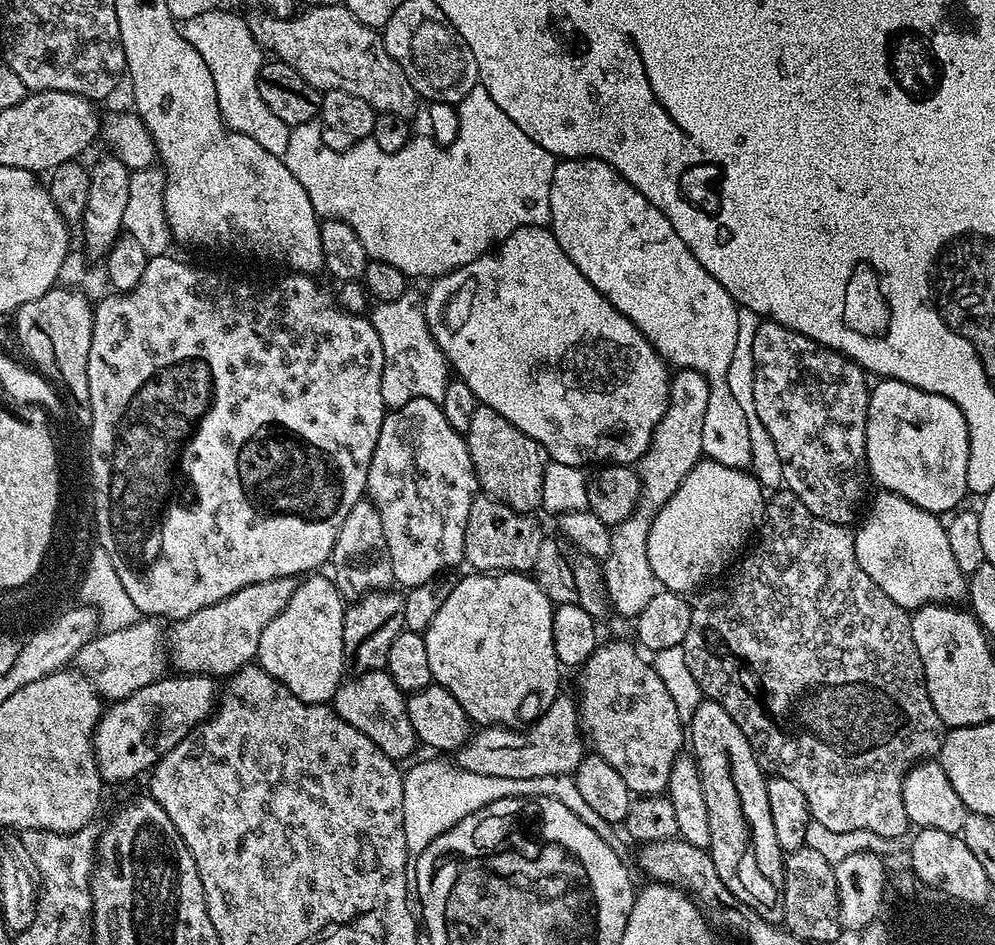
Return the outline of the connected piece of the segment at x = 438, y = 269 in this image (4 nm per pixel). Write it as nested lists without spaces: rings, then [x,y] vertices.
[[[479,82],[462,98],[456,108],[458,130],[452,144],[441,146],[431,135],[413,135],[406,146],[397,152],[378,150],[378,142],[371,138],[347,145],[345,152],[335,152],[320,145],[319,123],[295,125],[290,142],[282,157],[284,165],[302,182],[302,190],[310,194],[310,202],[317,216],[326,220],[341,220],[354,229],[354,234],[366,246],[369,260],[390,262],[409,278],[444,276],[453,268],[474,262],[484,253],[493,251],[500,241],[514,230],[530,226],[544,226],[551,221],[550,182],[558,160],[526,130],[518,130],[510,118],[486,94]]]

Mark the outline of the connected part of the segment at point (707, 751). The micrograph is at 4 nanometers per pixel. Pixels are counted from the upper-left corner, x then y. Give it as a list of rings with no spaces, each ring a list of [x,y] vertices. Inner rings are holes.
[[[704,698],[694,710],[691,720],[687,721],[686,740],[702,778],[702,794],[706,794],[706,810],[710,810],[710,830],[714,831],[716,816],[720,818],[728,816],[728,818],[736,818],[734,824],[744,824],[744,838],[750,838],[750,866],[748,868],[744,868],[744,864],[738,866],[731,858],[725,864],[720,864],[720,838],[712,838],[710,851],[714,866],[718,870],[718,878],[722,878],[726,890],[730,890],[730,894],[734,894],[738,902],[750,906],[750,910],[754,910],[758,918],[764,918],[766,922],[777,926],[783,925],[786,853],[779,848],[778,854],[772,854],[772,860],[768,860],[768,864],[764,860],[764,868],[760,868],[758,860],[754,858],[754,828],[750,824],[750,818],[742,802],[742,796],[744,796],[748,810],[756,810],[756,814],[760,812],[762,816],[766,816],[768,826],[764,828],[764,822],[762,822],[760,830],[774,832],[774,822],[770,818],[770,798],[766,798],[768,785],[766,773],[756,761],[746,734],[738,730],[738,722],[734,722],[734,718],[730,718],[730,714],[726,714],[726,710],[718,706],[718,702]],[[738,790],[742,790],[740,796],[738,796]]]

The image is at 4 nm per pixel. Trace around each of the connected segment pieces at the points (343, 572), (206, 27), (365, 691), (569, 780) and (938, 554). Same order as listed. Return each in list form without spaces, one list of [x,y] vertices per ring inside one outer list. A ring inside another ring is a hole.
[[[359,500],[354,510],[346,514],[346,522],[342,522],[342,530],[334,542],[331,568],[331,579],[335,580],[336,589],[348,602],[393,587],[394,566],[390,562],[390,546],[386,546],[386,530],[382,530],[382,518],[378,518],[378,510],[371,500]]]
[[[217,8],[202,12],[182,24],[184,37],[198,54],[202,54],[203,61],[209,67],[218,96],[228,96],[228,92],[236,92],[238,82],[240,86],[250,88],[252,80],[257,80],[257,74],[264,63],[263,49],[253,38],[247,19],[243,15],[240,17],[223,10]]]
[[[387,670],[361,672],[351,678],[345,679],[336,691],[334,711],[343,720],[350,722],[350,726],[362,730],[362,734],[366,734],[366,738],[370,738],[370,742],[374,742],[374,746],[382,750],[382,754],[397,762],[403,762],[418,748],[414,726],[410,726],[405,693],[398,686],[394,686],[394,678],[390,678]]]
[[[436,759],[440,760],[424,760],[421,764],[414,765],[409,772],[405,771],[403,773],[402,818],[404,819],[404,829],[406,830],[406,850],[409,857],[420,856],[422,850],[426,850],[426,846],[430,846],[430,842],[434,842],[434,838],[446,834],[446,830],[450,830],[458,822],[462,822],[462,818],[474,814],[474,810],[482,810],[490,802],[498,802],[502,798],[510,798],[511,796],[521,798],[548,796],[552,800],[562,802],[562,806],[566,806],[571,812],[578,814],[578,818],[582,818],[582,822],[586,822],[586,826],[590,826],[590,830],[594,830],[594,834],[598,834],[598,838],[609,842],[615,841],[617,829],[610,822],[606,822],[606,818],[601,818],[582,798],[582,794],[578,794],[578,786],[571,775],[543,776],[542,778],[494,778],[494,774],[474,774],[470,770],[457,766],[455,763],[449,762],[447,764],[444,761],[447,759]]]
[[[881,491],[880,496],[869,501],[858,530],[855,529],[856,557],[862,570],[887,597],[906,610],[915,610],[926,604],[956,606],[968,595],[968,580],[962,575],[958,562],[954,562],[945,523],[933,513],[924,511],[914,502],[893,492]]]

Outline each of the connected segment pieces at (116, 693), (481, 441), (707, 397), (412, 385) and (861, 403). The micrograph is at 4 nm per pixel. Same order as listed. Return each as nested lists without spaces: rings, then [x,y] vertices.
[[[142,618],[126,630],[101,631],[78,650],[75,667],[87,676],[105,701],[125,700],[134,690],[142,690],[142,686],[150,686],[161,679],[160,656],[162,660],[166,632],[156,624],[159,623],[155,619]]]
[[[477,403],[470,421],[470,430],[466,434],[470,462],[474,462],[476,482],[481,493],[501,500],[515,512],[535,513],[542,505],[544,484],[544,464],[546,453],[534,438],[522,434],[518,426],[506,422],[498,410]]]
[[[682,368],[671,377],[666,414],[662,414],[662,422],[658,422],[652,431],[652,444],[638,462],[640,503],[621,524],[611,529],[612,551],[602,564],[608,602],[615,615],[636,617],[658,591],[654,570],[650,570],[650,557],[646,555],[646,538],[650,538],[650,526],[658,510],[666,506],[686,474],[690,474],[692,467],[705,455],[706,438],[702,434],[702,420],[706,406],[713,400],[713,389],[709,388],[708,380],[698,370]]]
[[[409,290],[394,298],[394,302],[379,302],[375,307],[371,309],[370,319],[374,330],[378,330],[378,338],[382,338],[382,402],[385,409],[401,408],[406,402],[414,402],[414,398],[439,402],[442,394],[446,394],[450,365],[428,329],[423,295]]]
[[[771,318],[760,323],[754,334],[754,410],[758,422],[766,426],[766,434],[774,438],[774,450],[778,450],[778,458],[782,462],[787,491],[793,492],[806,506],[806,510],[810,510],[810,514],[826,522],[845,526],[851,525],[852,519],[857,519],[870,485],[866,458],[870,384],[864,379],[864,369],[848,356],[830,350]]]

